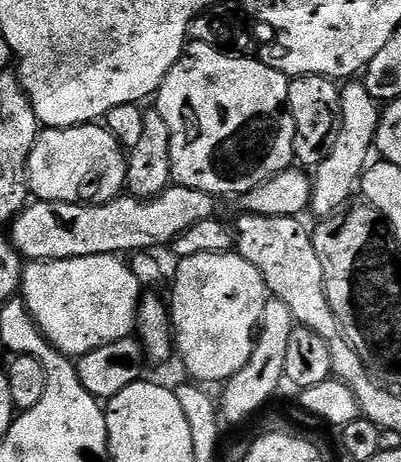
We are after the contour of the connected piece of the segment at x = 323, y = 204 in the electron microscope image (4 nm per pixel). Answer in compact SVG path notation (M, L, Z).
M348 81L340 89L339 95L341 96L341 132L337 136L337 144L333 144L333 152L329 152L329 156L325 156L325 160L313 174L309 210L310 213L315 213L316 219L319 220L340 213L352 201L352 199L350 200L351 193L354 190L356 193L363 171L367 169L369 159L372 157L370 154L373 154L379 127L380 103L376 102L373 96L369 96L367 87L363 85L362 81Z

